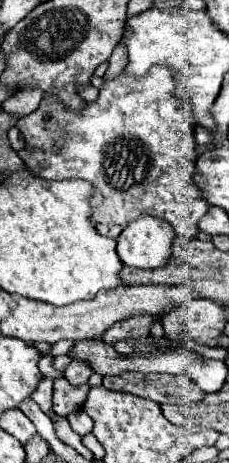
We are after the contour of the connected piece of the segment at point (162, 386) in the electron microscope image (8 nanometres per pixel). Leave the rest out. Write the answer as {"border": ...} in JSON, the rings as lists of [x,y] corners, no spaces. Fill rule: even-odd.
{"border":[[[124,373],[118,377],[102,377],[102,385],[112,391],[128,391],[156,403],[188,405],[204,393],[186,375],[162,375],[162,373]]]}

